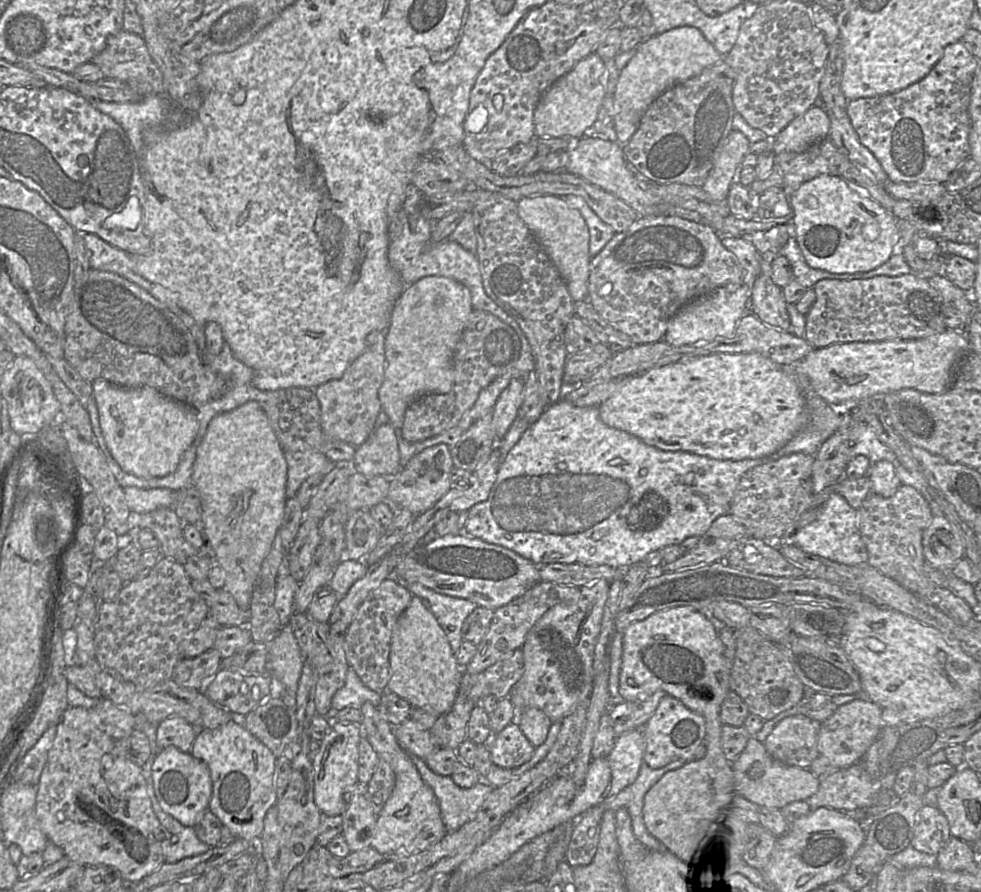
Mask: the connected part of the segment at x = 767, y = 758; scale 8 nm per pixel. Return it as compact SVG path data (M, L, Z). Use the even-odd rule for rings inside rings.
M751 736L745 749L732 763L735 792L758 807L781 809L794 801L806 801L820 786L821 778L810 769L786 765L774 759L766 750L763 742Z

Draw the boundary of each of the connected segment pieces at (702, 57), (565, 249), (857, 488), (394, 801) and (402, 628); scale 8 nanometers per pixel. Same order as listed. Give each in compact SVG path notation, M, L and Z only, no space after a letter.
M691 26L673 28L640 42L635 55L620 71L614 92L614 129L617 142L621 145L629 142L645 111L663 92L699 75L704 69L719 63L722 59L724 57L701 31Z
M540 195L522 198L517 202L518 214L545 250L564 280L573 302L588 300L589 229L576 208L563 198Z
M793 453L750 469L739 482L730 503L729 514L744 525L750 537L774 542L804 512L820 507L832 494L841 495L852 508L860 509L863 501L871 494L869 476L855 479L844 477L821 492L814 493L811 474L815 459L814 455Z
M365 702L360 710L363 713L363 735L395 774L394 790L377 816L376 833L370 848L382 855L411 856L421 853L447 834L438 800L433 790L421 778L409 754L398 744L393 734L394 727L383 718L379 709L372 703Z
M417 596L412 597L409 606L402 613L397 623L393 627L389 661L390 661L390 680L387 685L388 691L406 700L413 708L420 708L437 716L441 716L447 713L452 708L458 695L464 669L460 668L459 665L457 664L455 654L452 652L447 636L444 630L442 629L442 627L440 626L440 624L438 623L437 619L435 618L433 613L428 608L426 608L426 606L422 603L422 599Z

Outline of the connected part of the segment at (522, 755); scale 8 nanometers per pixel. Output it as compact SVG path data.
M511 723L488 743L493 765L503 769L514 769L528 762L535 747L521 731L517 723Z

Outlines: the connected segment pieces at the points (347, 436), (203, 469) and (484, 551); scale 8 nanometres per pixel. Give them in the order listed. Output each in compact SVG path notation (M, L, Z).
M387 330L374 331L366 338L366 348L338 379L333 379L314 389L320 404L321 428L327 438L358 447L373 432L382 411L379 389L385 371L385 338Z
M248 401L234 410L213 417L196 453L192 481L202 500L200 529L205 542L208 540L214 551L214 561L225 571L223 590L234 597L241 609L249 611L254 581L282 525L288 498L284 451L266 413L256 401Z
M446 535L419 545L396 568L398 580L418 582L446 596L466 599L494 611L542 582L539 565L505 547L466 535Z

